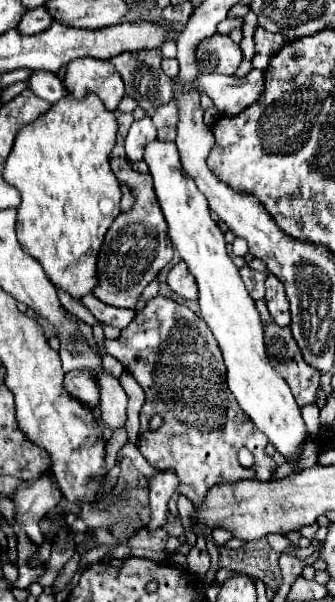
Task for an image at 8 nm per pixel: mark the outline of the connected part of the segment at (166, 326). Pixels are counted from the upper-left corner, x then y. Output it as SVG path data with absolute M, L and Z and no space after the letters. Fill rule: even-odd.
M155 297L147 301L145 309L121 331L119 339L105 339L103 345L145 391L139 449L151 465L158 465L157 470L171 469L179 477L179 487L169 501L169 511L175 517L179 515L179 495L185 495L197 507L205 501L211 485L237 483L241 479L267 481L271 477L273 459L265 453L267 437L263 437L253 421L239 409L225 383L225 365L219 345L205 321L189 307L165 297ZM155 415L163 419L163 425L151 431L149 421ZM241 447L247 447L255 455L251 469L243 469L237 461Z

